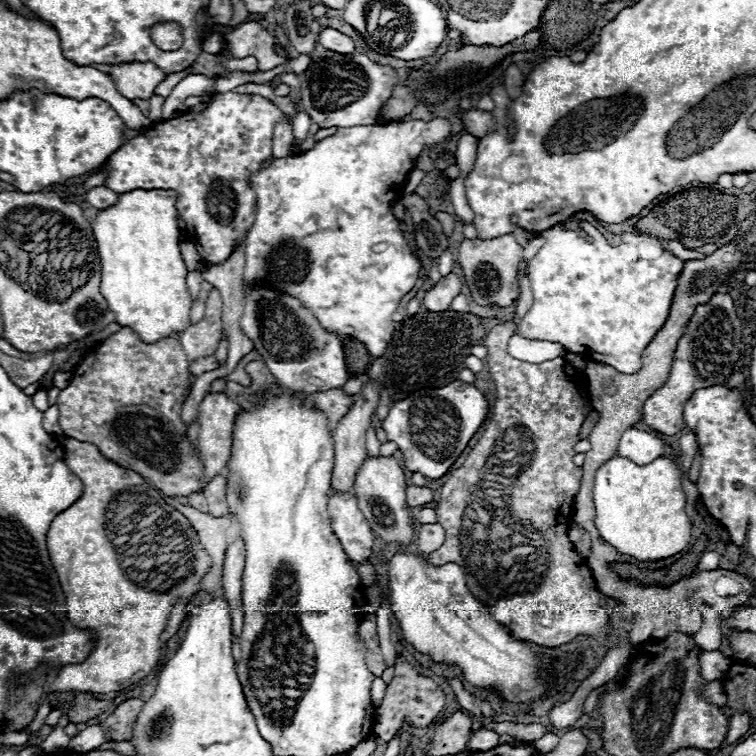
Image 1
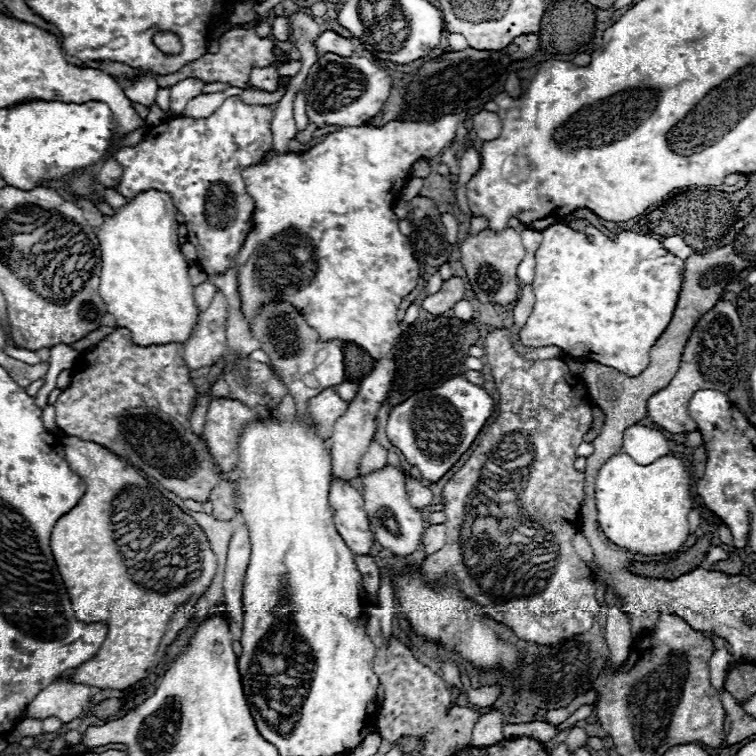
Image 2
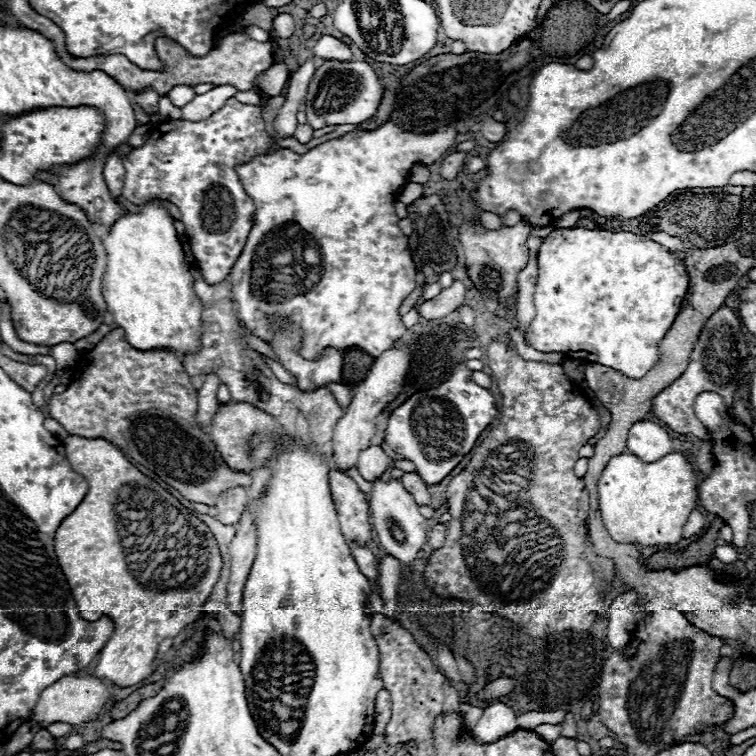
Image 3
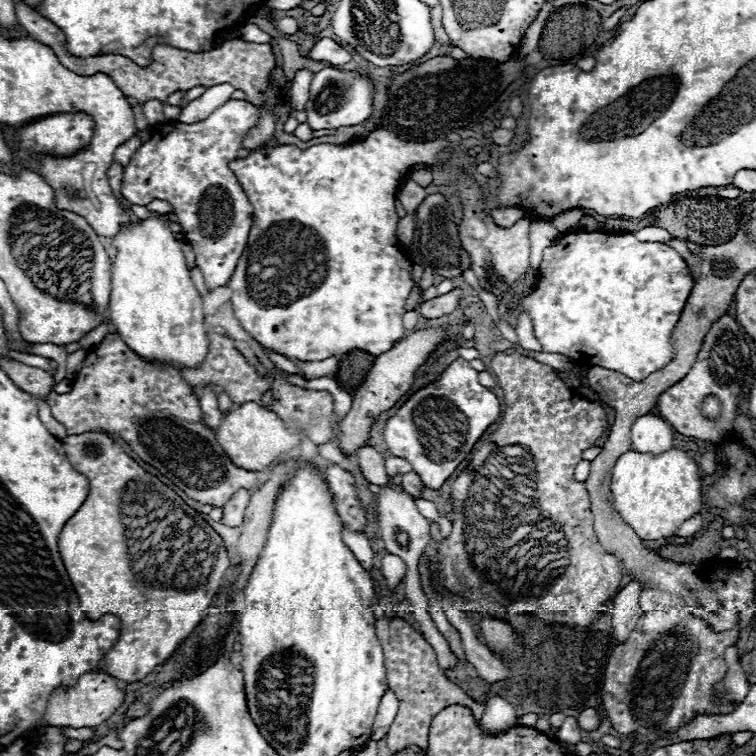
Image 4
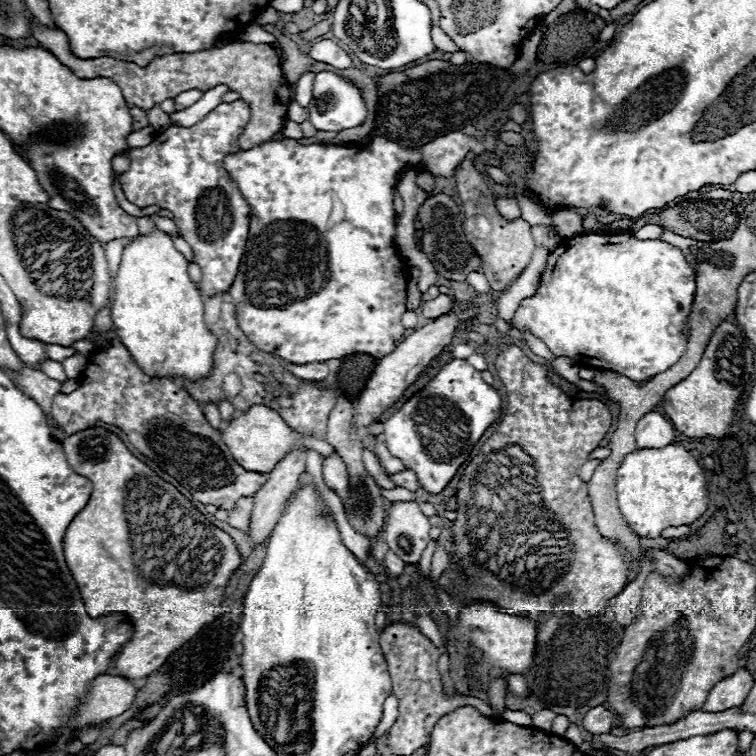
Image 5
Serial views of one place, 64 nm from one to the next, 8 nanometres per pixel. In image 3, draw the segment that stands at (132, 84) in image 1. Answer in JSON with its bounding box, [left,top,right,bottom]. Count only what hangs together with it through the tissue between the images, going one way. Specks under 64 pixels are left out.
[134,90,160,116]

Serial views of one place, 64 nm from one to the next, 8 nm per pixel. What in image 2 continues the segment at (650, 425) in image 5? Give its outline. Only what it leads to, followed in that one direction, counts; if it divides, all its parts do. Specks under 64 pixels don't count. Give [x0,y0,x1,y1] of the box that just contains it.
[622,424,668,464]

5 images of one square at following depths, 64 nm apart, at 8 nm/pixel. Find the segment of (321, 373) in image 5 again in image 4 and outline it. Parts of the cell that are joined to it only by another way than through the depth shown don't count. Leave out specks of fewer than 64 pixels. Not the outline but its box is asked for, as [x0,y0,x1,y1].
[268,352,302,376]

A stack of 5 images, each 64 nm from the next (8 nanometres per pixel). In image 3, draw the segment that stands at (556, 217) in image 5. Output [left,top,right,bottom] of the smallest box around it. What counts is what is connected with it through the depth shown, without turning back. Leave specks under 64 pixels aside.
[554,210,580,228]

